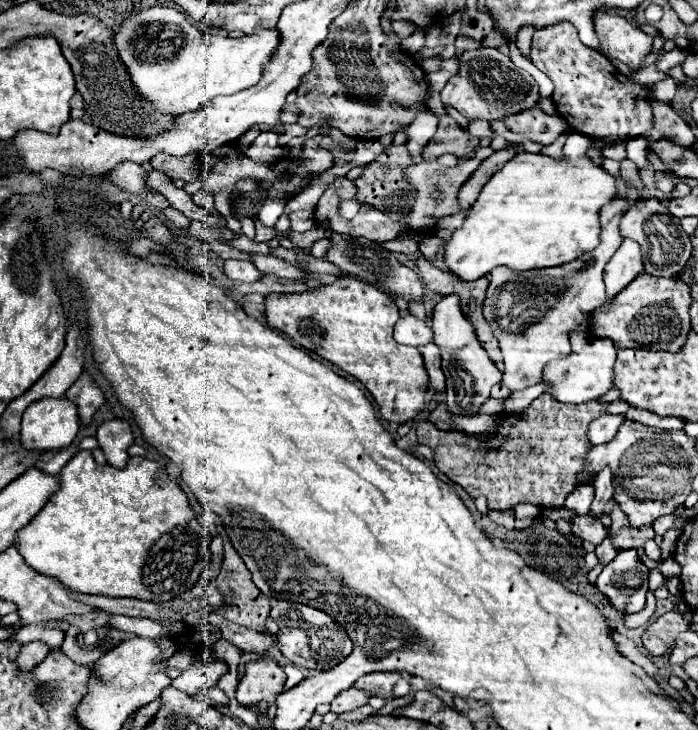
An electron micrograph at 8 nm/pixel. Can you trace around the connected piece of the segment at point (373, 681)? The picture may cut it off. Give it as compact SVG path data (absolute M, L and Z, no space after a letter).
M373 672L373 674L367 674L367 676L359 678L359 680L355 682L355 686L357 686L357 688L365 688L365 690L369 690L369 692L375 692L377 696L385 698L387 702L391 702L391 700L393 700L393 694L391 694L393 684L395 684L399 678L401 678L401 676L399 676L397 672Z

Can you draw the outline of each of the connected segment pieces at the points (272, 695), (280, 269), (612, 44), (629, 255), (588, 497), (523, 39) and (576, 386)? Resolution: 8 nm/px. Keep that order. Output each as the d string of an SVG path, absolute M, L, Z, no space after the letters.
M263 656L247 666L245 676L237 686L237 702L245 708L259 706L261 702L273 704L277 694L283 692L285 686L285 672L281 666L271 658Z
M251 252L251 262L255 264L255 268L261 272L261 274L273 274L281 280L305 280L309 274L299 270L297 266L291 266L275 256L269 256L269 254L253 254Z
M595 14L595 32L599 36L603 52L607 52L613 60L621 60L631 68L631 72L641 70L643 60L653 50L653 38L641 32L629 20L609 14Z
M625 238L623 244L617 248L613 258L605 266L607 302L611 302L641 272L643 272L643 258L641 258L639 244Z
M591 484L577 486L577 488L567 496L565 508L571 510L573 514L577 514L577 516L583 516L583 514L589 514L591 500L593 500L593 488L591 488Z
M521 28L519 30L519 36L517 36L517 48L521 50L521 54L525 56L525 58L529 58L529 48L531 48L531 34L527 34L527 30L529 32L533 32L533 28Z
M569 332L571 354L565 360L553 360L543 368L543 382L549 384L547 394L557 402L583 404L611 390L611 372L615 364L615 344L589 332Z

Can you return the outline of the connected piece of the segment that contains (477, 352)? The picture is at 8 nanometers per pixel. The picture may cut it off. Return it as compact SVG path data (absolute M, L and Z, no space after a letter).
M455 296L441 298L441 302L435 306L431 322L435 332L435 344L441 348L443 374L447 378L445 404L451 414L475 416L479 414L481 404L489 400L491 388L501 382L501 372L489 360L487 352L483 352L475 336L475 330L471 328L471 324L467 324L467 318L463 316L463 312L459 312L459 300L455 300Z

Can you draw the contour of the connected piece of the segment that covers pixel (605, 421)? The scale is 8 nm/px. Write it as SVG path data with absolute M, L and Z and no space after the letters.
M619 414L619 416L599 416L597 420L591 422L589 426L589 432L587 432L587 438L591 442L591 446L599 446L599 444L605 444L605 442L611 442L611 438L615 436L615 432L619 430L619 426L625 422L625 416Z

